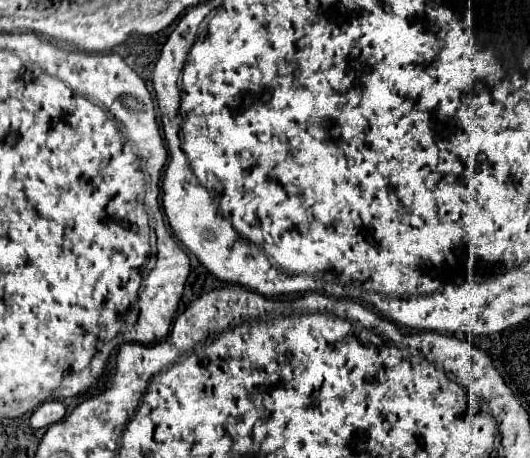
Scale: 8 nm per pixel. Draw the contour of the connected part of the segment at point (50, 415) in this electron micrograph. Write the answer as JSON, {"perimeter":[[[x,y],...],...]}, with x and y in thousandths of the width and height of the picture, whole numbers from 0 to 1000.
{"perimeter":[[[91,873],[64,895],[64,904],[57,908],[57,930],[60,930],[60,939],[87,934],[102,921],[113,921],[113,913],[121,913],[121,904],[125,904],[125,891],[117,878]]]}

